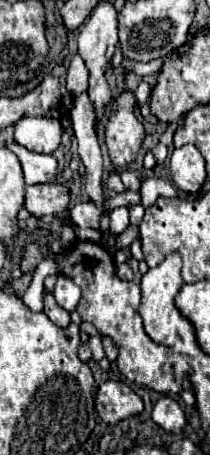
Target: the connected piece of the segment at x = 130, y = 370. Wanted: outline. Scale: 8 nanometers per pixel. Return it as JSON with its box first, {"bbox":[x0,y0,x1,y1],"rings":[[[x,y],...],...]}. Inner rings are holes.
{"bbox":[59,242,191,394],"rings":[[[75,242],[71,248],[67,248],[67,252],[59,254],[59,262],[59,274],[69,274],[83,290],[81,302],[77,306],[81,320],[95,324],[99,334],[113,338],[117,344],[119,356],[115,362],[119,372],[135,384],[143,384],[165,394],[179,394],[183,390],[181,382],[191,370],[191,358],[185,354],[181,354],[181,358],[173,356],[167,346],[153,342],[145,334],[143,320],[139,316],[141,290],[135,282],[121,282],[117,278],[113,256],[99,244]]]}

